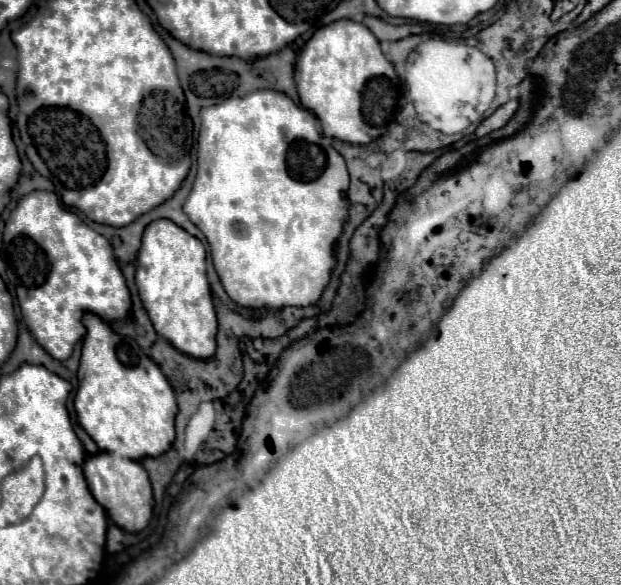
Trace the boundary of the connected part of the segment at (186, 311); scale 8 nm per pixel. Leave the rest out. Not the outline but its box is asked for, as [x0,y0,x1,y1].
[135,219,217,359]

